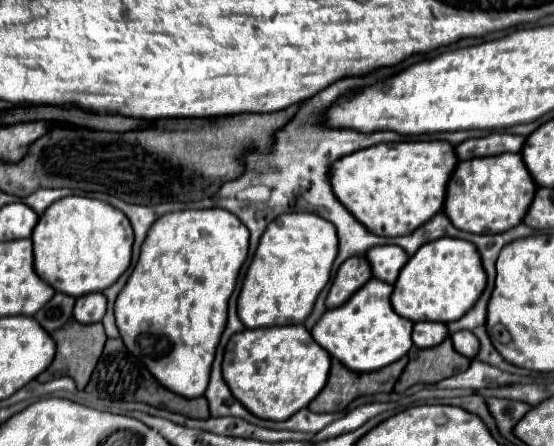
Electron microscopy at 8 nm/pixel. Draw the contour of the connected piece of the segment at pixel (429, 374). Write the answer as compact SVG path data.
M448 337L434 349L412 347L408 357L410 357L410 361L394 387L394 391L398 391L398 393L406 391L408 387L412 387L416 383L434 385L446 377L452 377L454 373L466 371L468 363L470 363L468 357L460 355L452 347L452 341Z

